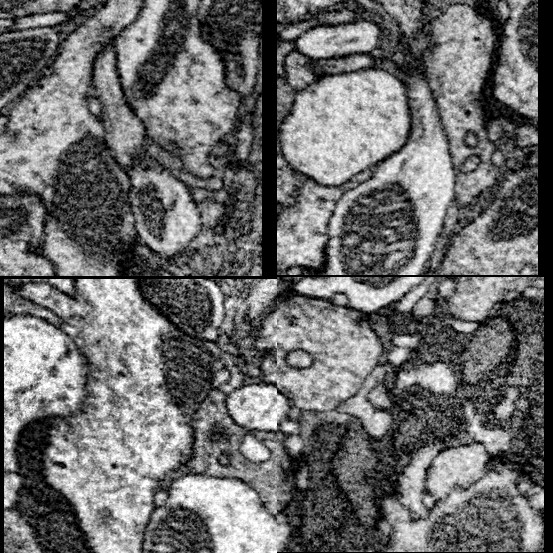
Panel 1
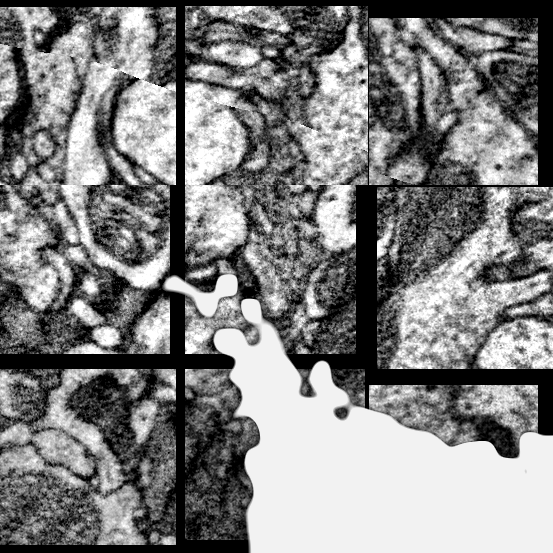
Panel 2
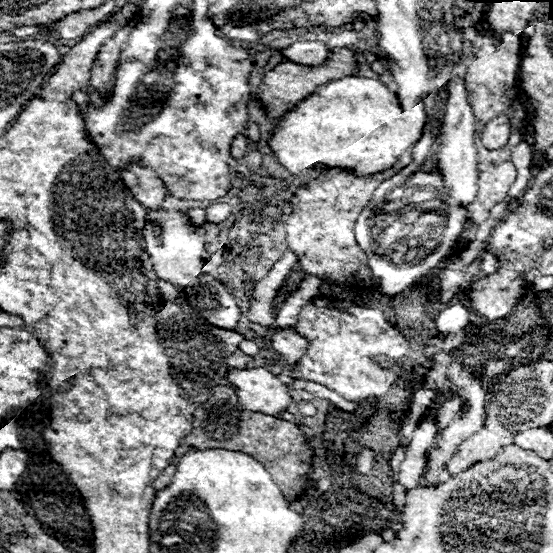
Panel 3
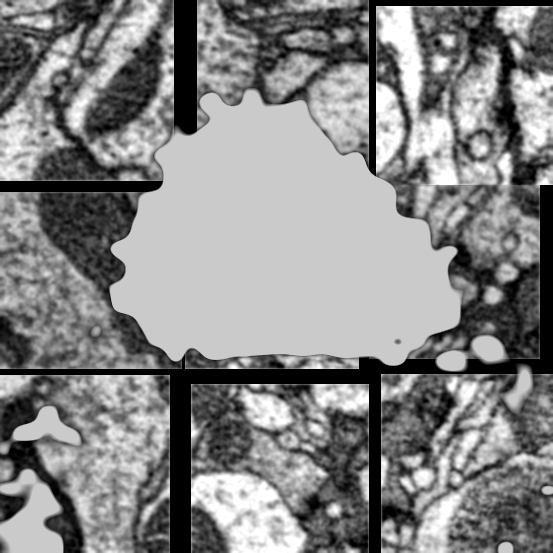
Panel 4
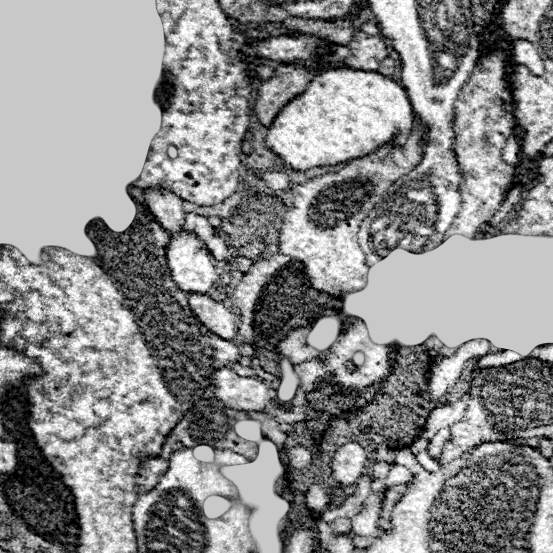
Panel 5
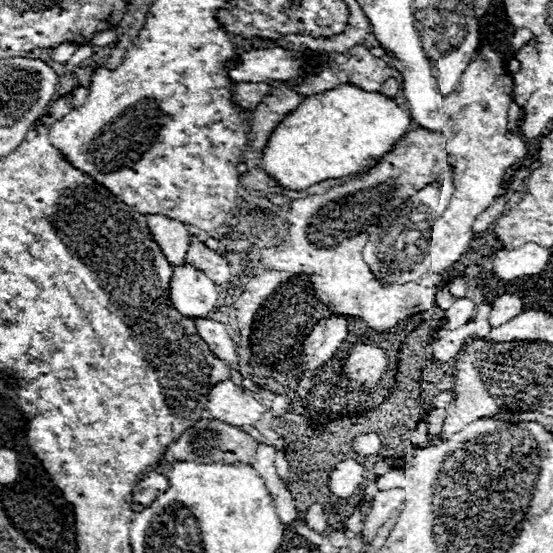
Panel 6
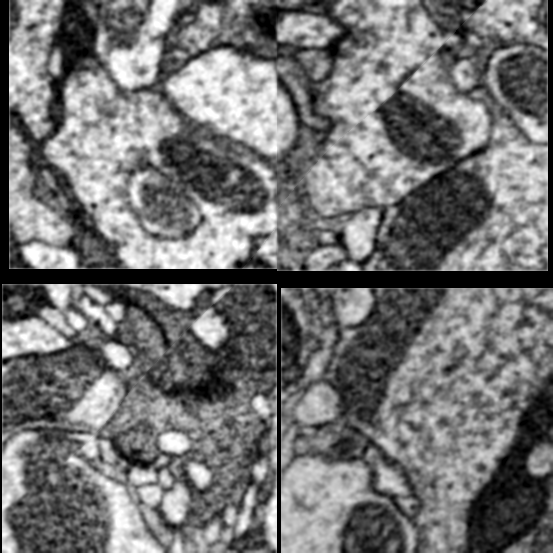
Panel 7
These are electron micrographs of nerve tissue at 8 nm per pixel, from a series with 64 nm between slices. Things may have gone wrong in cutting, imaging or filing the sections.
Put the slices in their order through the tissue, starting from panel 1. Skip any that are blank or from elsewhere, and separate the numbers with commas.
1, 2, 3, 4, 5, 6, 7

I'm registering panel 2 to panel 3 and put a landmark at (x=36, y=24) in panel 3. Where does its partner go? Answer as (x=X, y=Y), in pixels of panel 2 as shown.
(x=504, y=38)

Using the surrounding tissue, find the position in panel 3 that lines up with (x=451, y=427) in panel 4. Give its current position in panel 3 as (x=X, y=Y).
(x=437, y=415)

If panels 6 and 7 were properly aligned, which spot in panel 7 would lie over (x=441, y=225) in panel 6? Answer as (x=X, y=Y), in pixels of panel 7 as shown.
(x=130, y=225)

